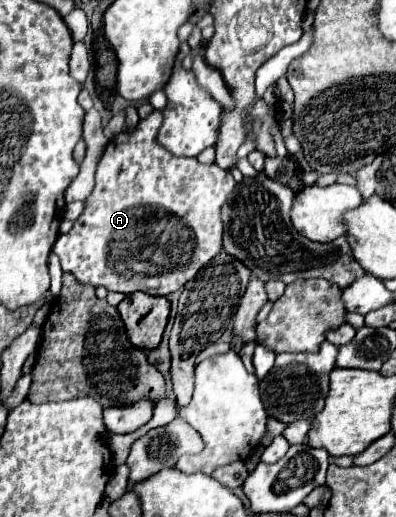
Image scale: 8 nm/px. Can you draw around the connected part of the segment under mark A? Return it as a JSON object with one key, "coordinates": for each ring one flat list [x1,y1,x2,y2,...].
{"coordinates":[[151,112,145,120,139,120,137,128,133,132,121,132,119,136,111,138,99,164,97,164,97,172,95,172,95,188,89,194,89,198,85,200,85,208,81,212,81,216,75,220,71,232,61,234,53,246,53,252,59,256,61,260,61,268,63,272,71,272,79,282,83,284,91,284,91,286,105,286,111,292,123,292,123,294,133,294,133,292,145,292,151,296,167,296,179,288,183,288,191,278,195,278,195,274,221,252,221,234,223,234,223,226,221,226,221,218,219,218,219,210,227,198,227,194,233,190,235,180,227,170,221,170,217,164,201,164,197,162,197,158,177,158,173,154,169,154,167,150,163,150,163,146,159,146,155,142,157,130,163,124,163,116,161,112]]}

